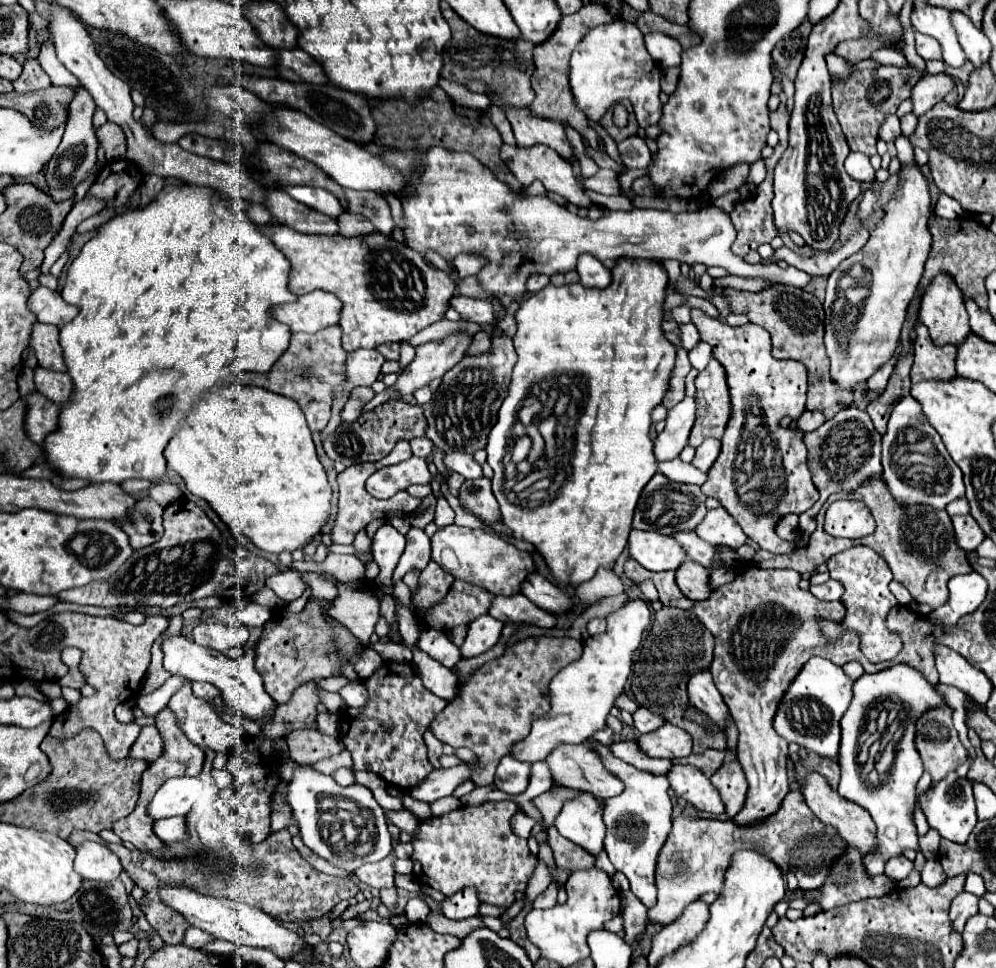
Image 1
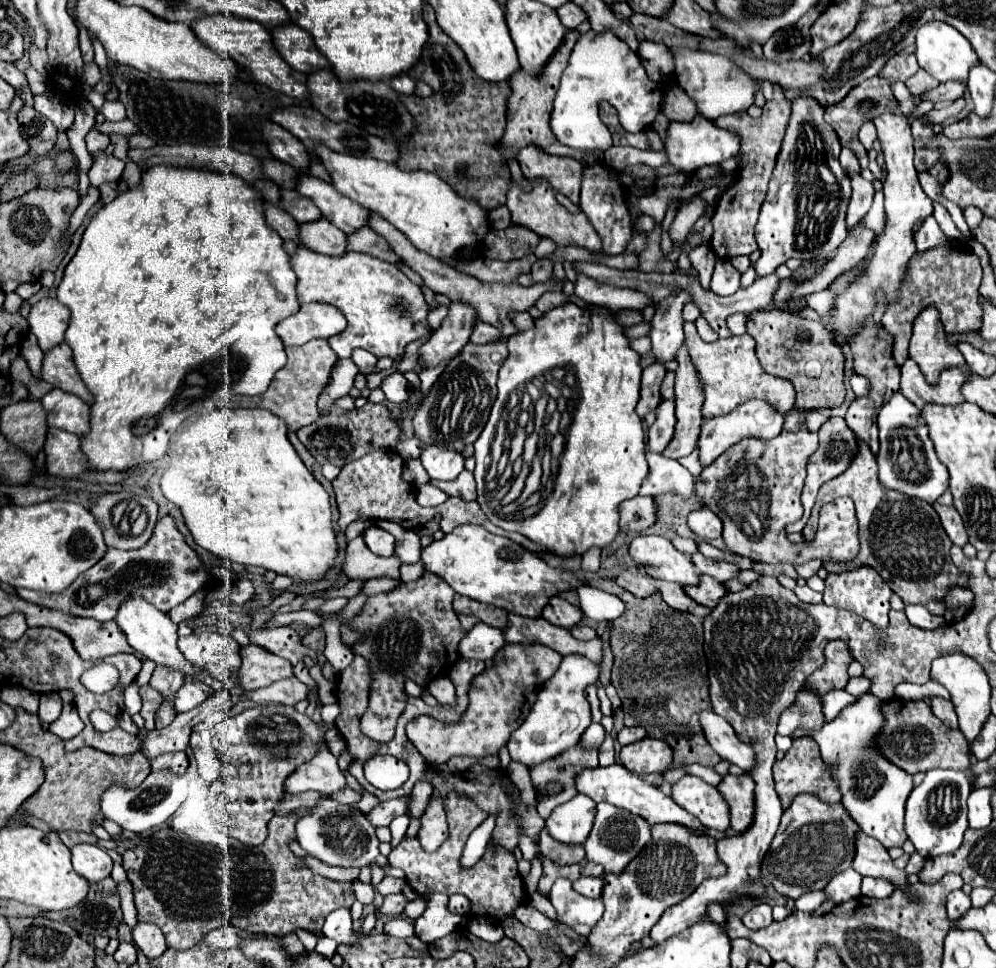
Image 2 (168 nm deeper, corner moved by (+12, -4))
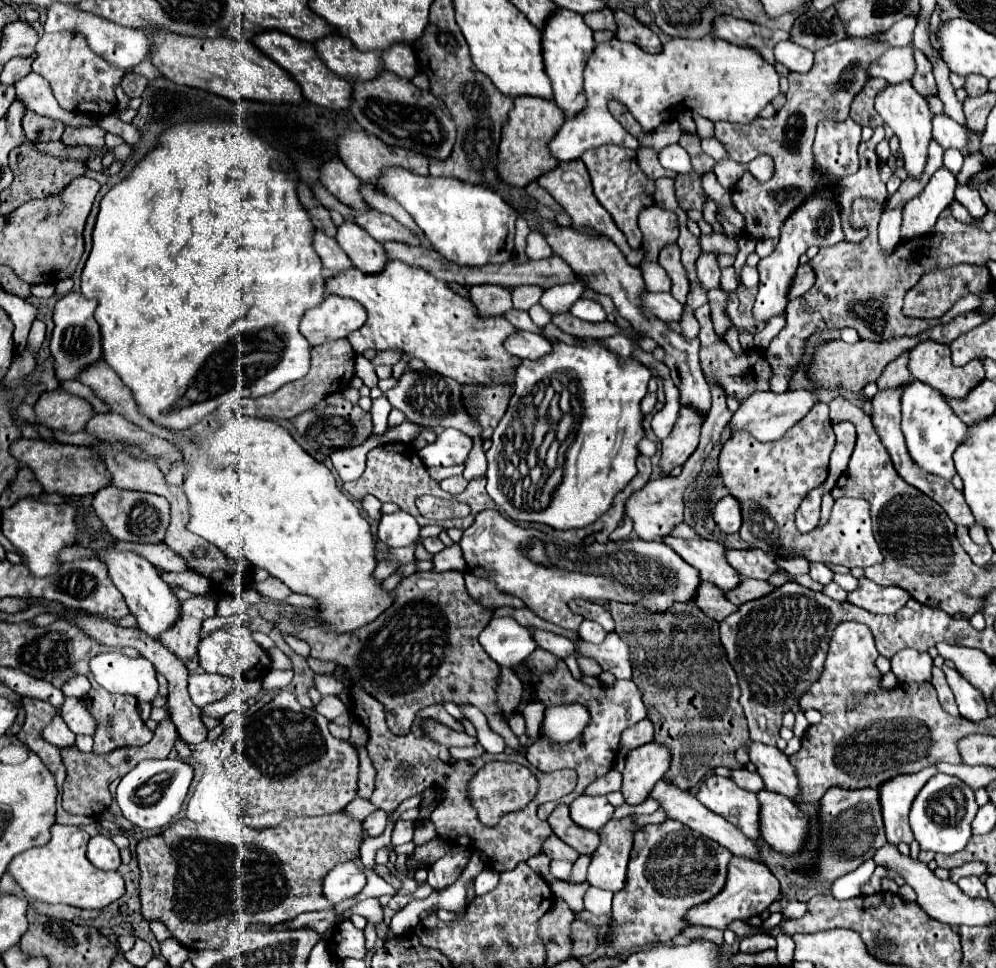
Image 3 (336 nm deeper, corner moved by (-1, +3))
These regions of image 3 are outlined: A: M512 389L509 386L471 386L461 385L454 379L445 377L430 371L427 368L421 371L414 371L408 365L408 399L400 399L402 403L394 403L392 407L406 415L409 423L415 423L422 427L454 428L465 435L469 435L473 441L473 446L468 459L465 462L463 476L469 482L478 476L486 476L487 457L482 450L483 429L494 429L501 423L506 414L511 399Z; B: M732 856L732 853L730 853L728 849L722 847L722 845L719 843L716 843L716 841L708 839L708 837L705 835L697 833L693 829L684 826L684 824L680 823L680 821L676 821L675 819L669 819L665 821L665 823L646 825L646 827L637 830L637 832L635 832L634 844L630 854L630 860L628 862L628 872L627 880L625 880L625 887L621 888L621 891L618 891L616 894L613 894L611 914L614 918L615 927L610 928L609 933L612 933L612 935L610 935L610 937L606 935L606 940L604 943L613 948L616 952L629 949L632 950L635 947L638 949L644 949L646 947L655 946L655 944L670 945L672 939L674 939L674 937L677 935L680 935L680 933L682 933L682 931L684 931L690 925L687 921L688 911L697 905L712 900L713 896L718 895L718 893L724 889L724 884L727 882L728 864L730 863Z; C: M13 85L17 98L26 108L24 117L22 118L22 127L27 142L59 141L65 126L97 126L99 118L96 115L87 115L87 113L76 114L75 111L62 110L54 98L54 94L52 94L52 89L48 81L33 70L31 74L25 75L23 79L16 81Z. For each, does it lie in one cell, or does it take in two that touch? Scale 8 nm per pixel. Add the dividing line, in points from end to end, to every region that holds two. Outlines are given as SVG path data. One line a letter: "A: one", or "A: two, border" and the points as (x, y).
A: two, border (463, 385), (462, 402), (466, 411), (482, 430)
B: one
C: two, border (26, 110), (59, 120), (64, 126)

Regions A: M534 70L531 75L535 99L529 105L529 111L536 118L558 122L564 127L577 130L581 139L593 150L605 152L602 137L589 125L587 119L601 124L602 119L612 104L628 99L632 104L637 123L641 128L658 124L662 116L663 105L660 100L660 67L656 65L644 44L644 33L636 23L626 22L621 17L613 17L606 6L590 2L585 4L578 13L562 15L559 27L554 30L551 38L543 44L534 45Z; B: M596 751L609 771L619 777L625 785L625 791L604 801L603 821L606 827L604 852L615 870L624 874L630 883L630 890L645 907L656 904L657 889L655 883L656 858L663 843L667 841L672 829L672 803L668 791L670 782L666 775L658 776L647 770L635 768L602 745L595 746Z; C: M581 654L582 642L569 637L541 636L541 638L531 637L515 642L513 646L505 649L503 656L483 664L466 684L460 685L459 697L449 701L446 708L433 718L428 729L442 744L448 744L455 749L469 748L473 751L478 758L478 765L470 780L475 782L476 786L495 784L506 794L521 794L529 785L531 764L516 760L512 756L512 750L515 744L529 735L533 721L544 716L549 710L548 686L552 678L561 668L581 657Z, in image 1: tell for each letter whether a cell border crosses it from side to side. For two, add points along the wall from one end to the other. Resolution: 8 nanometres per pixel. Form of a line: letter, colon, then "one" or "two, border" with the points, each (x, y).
A: two, border (615, 18), (593, 27), (576, 44), (569, 58), (567, 85), (574, 105), (586, 119)
B: one
C: two, border (511, 755), (507, 754), (497, 764), (493, 776), (494, 783)

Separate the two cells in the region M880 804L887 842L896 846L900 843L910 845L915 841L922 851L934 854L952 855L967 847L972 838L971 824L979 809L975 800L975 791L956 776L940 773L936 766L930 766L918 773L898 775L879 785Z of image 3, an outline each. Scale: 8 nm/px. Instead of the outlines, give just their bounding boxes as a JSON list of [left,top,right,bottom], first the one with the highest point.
[[879,766,938,846],[909,772,978,855]]

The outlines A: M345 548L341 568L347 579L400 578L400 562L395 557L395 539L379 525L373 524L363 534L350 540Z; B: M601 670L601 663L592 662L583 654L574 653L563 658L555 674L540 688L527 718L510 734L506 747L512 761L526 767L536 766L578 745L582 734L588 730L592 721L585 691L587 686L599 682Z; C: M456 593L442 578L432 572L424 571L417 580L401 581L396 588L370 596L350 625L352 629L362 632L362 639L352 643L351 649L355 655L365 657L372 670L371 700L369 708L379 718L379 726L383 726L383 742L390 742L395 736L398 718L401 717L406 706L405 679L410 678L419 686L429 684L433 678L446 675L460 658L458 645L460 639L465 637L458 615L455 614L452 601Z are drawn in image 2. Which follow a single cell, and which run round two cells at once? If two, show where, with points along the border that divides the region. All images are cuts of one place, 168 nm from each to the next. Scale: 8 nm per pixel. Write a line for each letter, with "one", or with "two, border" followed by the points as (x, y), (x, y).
A: two, border (363, 534), (364, 543), (374, 553), (380, 556), (394, 555)
B: one
C: one

